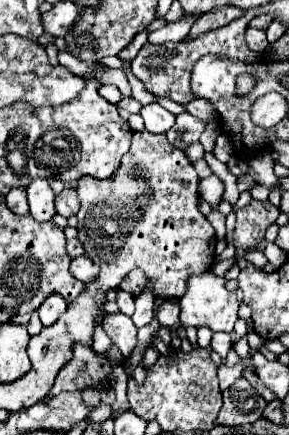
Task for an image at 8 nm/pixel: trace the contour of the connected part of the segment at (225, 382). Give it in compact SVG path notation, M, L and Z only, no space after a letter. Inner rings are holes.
M244 357L240 359L234 367L228 367L228 365L220 365L218 369L218 379L220 379L220 389L228 389L236 379L240 379L240 375L244 373L244 369L250 365L252 357Z

